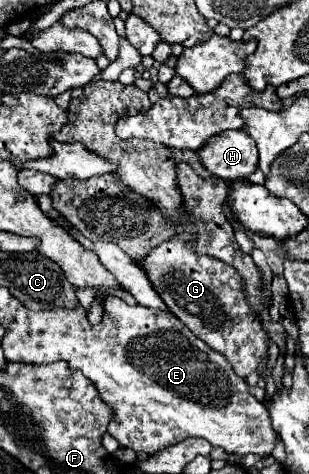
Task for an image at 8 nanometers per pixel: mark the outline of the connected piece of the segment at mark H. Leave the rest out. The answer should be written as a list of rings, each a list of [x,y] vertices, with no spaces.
[[[244,129],[214,135],[198,155],[202,157],[204,167],[224,181],[248,179],[258,167],[254,139]]]

